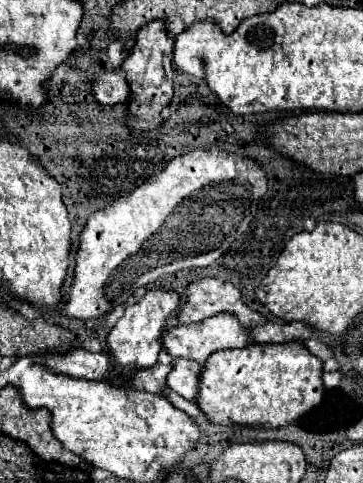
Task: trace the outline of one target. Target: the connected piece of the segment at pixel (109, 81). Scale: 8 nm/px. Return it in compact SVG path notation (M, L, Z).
M113 70L111 72L103 72L95 78L93 82L93 96L97 98L97 102L107 104L107 106L115 106L121 104L129 98L131 90L125 78L117 76Z

